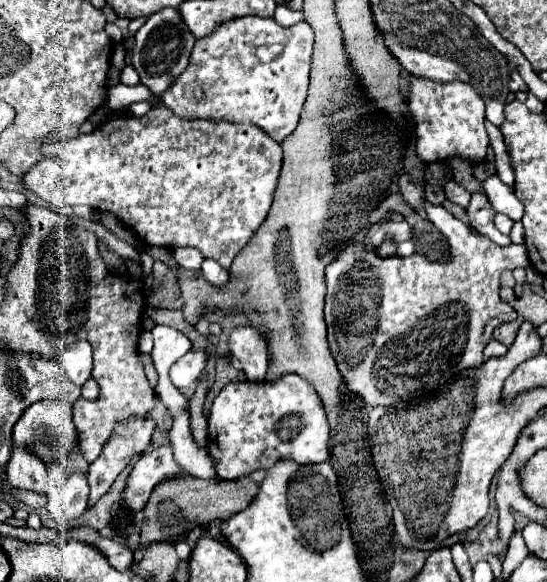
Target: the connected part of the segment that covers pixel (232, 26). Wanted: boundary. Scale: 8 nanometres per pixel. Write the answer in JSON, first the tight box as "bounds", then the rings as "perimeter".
{"bounds":[160,16,314,142],"perimeter":[[[260,16],[226,20],[210,36],[196,40],[188,68],[160,98],[180,116],[252,124],[282,142],[298,126],[308,96],[312,44],[314,32],[304,20],[290,28]]]}

